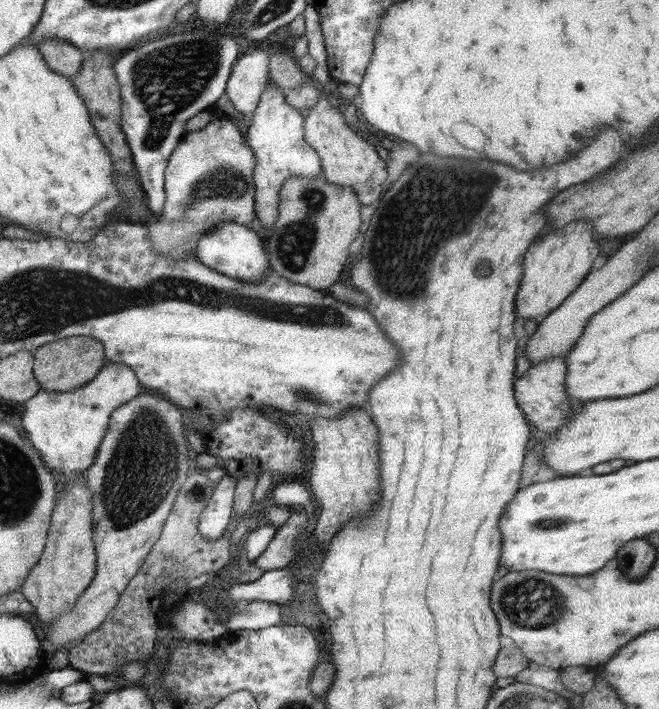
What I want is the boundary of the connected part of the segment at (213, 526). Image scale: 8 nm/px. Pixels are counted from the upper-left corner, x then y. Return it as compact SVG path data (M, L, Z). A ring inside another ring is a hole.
M223 475L214 483L208 505L198 518L197 528L205 540L214 541L229 532L233 524L232 498L236 479Z

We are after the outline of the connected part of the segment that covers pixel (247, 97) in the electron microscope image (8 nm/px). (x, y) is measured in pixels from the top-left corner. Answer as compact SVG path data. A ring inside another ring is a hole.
M269 40L254 49L251 53L243 56L240 55L240 58L238 58L231 67L231 74L225 85L224 92L227 94L233 108L239 114L245 115L252 113L258 105L261 93L266 89L266 86L268 86L268 62L270 55L266 48L268 45Z

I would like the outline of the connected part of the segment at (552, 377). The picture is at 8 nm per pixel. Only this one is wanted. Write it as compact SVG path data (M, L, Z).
M554 356L530 366L521 377L514 379L513 388L517 407L524 414L527 422L535 426L535 430L546 434L545 437L554 434L572 415L573 400L568 397L565 390L565 375L565 362L561 356Z

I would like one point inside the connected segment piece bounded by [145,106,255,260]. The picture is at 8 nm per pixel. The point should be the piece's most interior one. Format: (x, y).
(208, 179)

